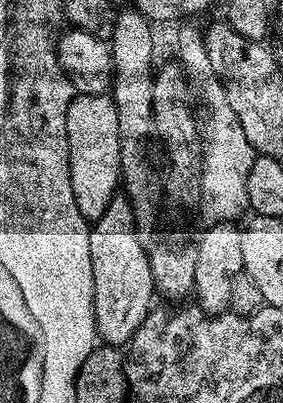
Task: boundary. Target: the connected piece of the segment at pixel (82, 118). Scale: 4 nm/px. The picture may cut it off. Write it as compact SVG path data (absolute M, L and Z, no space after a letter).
M77 94L66 113L66 133L74 201L78 201L78 213L84 219L95 221L106 213L106 205L117 198L121 186L118 109L113 100L107 94Z

